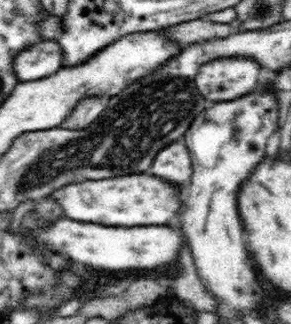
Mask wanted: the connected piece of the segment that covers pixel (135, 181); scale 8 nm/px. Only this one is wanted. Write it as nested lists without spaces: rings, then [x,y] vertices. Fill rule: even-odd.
[[[128,174],[120,178],[85,180],[53,190],[48,198],[57,202],[64,216],[78,222],[96,222],[104,226],[164,226],[178,211],[180,186],[168,184],[156,176]]]

